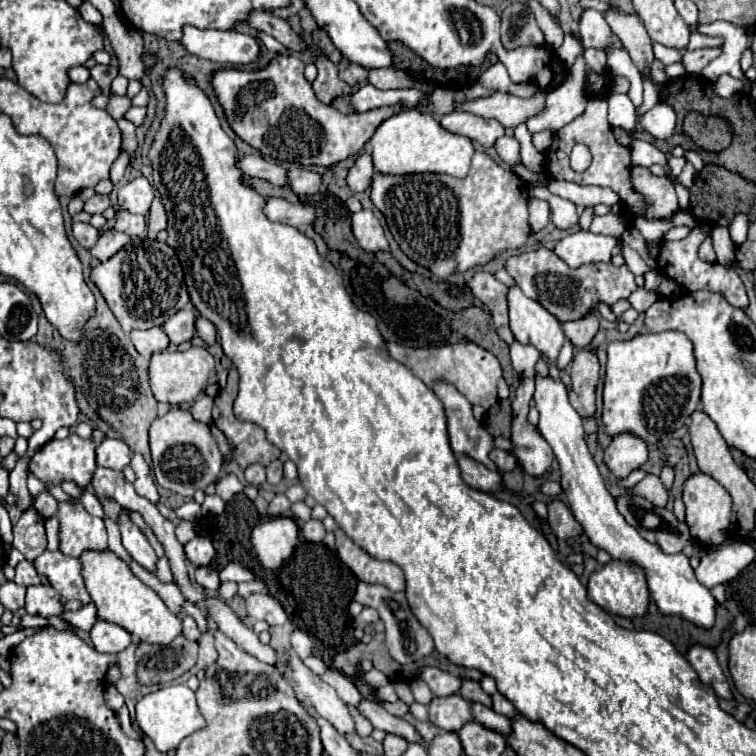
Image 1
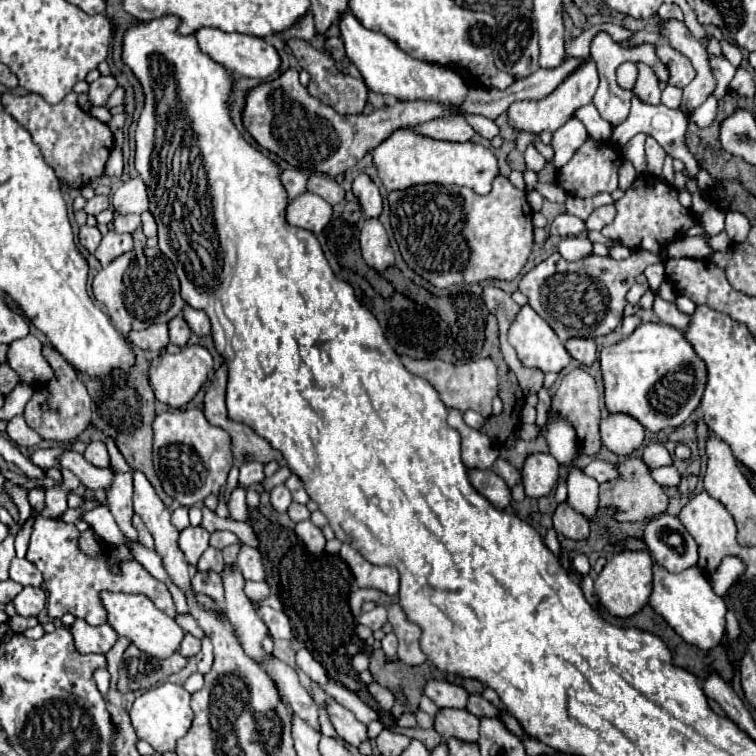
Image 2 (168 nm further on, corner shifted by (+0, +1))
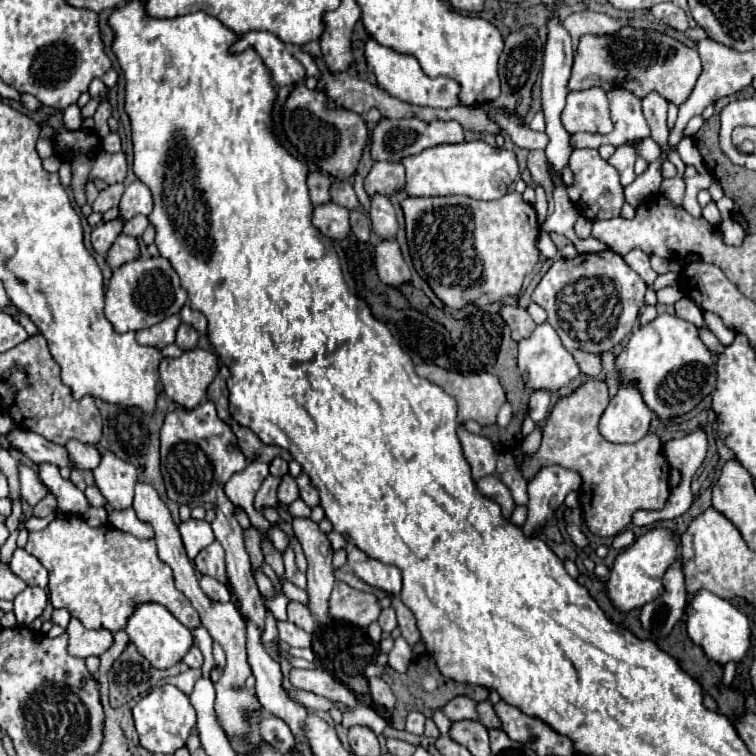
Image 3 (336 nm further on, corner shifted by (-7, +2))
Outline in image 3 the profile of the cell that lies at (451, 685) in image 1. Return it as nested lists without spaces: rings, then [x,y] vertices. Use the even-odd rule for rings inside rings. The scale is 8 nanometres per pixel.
[[[454,697],[454,701],[450,701],[442,713],[454,723],[454,721],[464,721],[464,719],[470,719],[470,721],[476,721],[478,719],[478,713],[476,713],[476,703],[470,701],[468,697]]]

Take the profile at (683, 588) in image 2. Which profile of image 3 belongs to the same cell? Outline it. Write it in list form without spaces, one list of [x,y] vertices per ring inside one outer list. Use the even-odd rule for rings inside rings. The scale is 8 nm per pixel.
[[[698,591],[692,599],[692,603],[686,607],[688,613],[688,635],[690,639],[702,647],[708,659],[726,665],[730,661],[738,663],[744,659],[746,651],[750,649],[750,623],[744,613],[740,613],[736,607],[732,607],[728,601],[716,597],[710,591]]]

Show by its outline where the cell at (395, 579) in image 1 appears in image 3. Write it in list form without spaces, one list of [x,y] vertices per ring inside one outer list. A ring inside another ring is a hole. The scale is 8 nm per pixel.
[[[358,547],[348,549],[348,567],[354,571],[358,579],[362,579],[366,585],[376,587],[380,591],[398,595],[402,589],[402,575],[400,569],[394,565],[384,565],[372,557],[368,557]]]

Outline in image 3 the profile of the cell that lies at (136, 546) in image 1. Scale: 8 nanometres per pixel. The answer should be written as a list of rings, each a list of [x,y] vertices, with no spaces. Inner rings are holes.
[[[104,451],[102,461],[96,469],[92,469],[96,487],[110,503],[112,509],[128,509],[134,499],[134,485],[138,481],[134,465],[126,465],[126,461],[114,457],[114,453]]]

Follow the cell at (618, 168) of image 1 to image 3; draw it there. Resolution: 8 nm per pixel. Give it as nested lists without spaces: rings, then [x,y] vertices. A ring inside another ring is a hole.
[[[574,149],[574,153],[570,155],[570,163],[568,167],[574,173],[576,183],[572,187],[568,187],[568,195],[572,199],[572,203],[576,205],[576,209],[590,221],[602,221],[602,219],[612,219],[612,217],[620,217],[620,209],[624,205],[624,187],[620,185],[620,175],[618,171],[608,165],[608,161],[604,161],[600,157],[600,153],[596,149]]]

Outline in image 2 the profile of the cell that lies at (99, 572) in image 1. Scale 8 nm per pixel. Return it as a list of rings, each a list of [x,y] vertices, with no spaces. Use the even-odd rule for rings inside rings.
[[[101,592],[99,596],[107,610],[107,622],[115,628],[119,636],[129,638],[143,652],[157,658],[169,658],[179,648],[185,634],[183,628],[163,610],[159,610],[147,596],[135,596],[125,592]]]

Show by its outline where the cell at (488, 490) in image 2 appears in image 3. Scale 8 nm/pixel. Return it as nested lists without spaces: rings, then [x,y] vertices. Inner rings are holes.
[[[496,475],[482,477],[476,483],[476,487],[478,487],[478,491],[484,497],[488,497],[488,499],[492,499],[492,501],[496,501],[500,505],[504,519],[510,519],[510,515],[512,515],[512,511],[514,511],[516,505],[514,505],[514,499],[510,497],[510,491],[506,489],[506,485],[502,485],[502,481]]]

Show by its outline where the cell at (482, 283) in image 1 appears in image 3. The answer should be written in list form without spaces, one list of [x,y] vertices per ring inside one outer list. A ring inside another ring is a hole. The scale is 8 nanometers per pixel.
[[[506,305],[506,307],[502,307],[500,315],[502,315],[504,323],[512,329],[512,339],[514,341],[522,341],[522,339],[530,337],[532,331],[536,329],[536,323],[528,315],[528,311],[522,309],[522,307],[510,307],[510,305]]]

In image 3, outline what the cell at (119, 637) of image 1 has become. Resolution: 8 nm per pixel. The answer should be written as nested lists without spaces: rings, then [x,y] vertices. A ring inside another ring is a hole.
[[[70,619],[66,627],[68,653],[74,657],[102,655],[112,645],[112,633],[108,629],[86,629],[78,619]]]

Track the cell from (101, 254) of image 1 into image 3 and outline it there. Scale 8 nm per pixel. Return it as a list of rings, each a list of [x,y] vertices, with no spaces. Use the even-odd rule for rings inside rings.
[[[122,233],[122,235],[118,235],[118,241],[114,241],[114,245],[110,247],[106,261],[108,261],[110,269],[114,271],[114,269],[118,269],[120,265],[138,259],[138,255],[140,255],[140,251],[138,251],[138,241],[136,241],[134,237],[126,237],[126,235]]]

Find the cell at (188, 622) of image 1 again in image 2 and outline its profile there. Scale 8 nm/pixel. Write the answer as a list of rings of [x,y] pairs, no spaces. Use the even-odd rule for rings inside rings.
[[[185,634],[185,638],[183,638],[183,642],[181,642],[181,648],[179,648],[179,652],[183,654],[183,656],[195,656],[197,652],[199,652],[199,648],[201,648],[201,642],[193,636],[193,634]]]

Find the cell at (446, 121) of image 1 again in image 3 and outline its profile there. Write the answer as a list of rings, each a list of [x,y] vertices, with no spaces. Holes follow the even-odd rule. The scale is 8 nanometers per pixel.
[[[380,119],[378,125],[372,129],[372,141],[370,141],[370,157],[374,161],[392,161],[398,163],[404,157],[418,155],[420,151],[444,145],[444,143],[462,143],[464,141],[464,129],[456,121],[406,121],[406,119]]]

